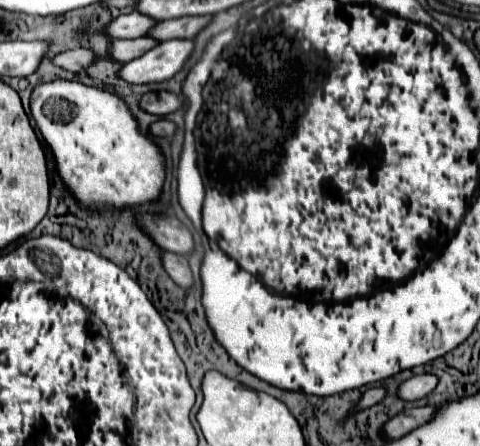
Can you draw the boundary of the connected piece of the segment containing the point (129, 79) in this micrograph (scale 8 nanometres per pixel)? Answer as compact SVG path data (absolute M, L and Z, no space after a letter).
M171 39L155 45L145 55L121 65L117 77L129 85L147 85L171 79L193 51L193 41Z

